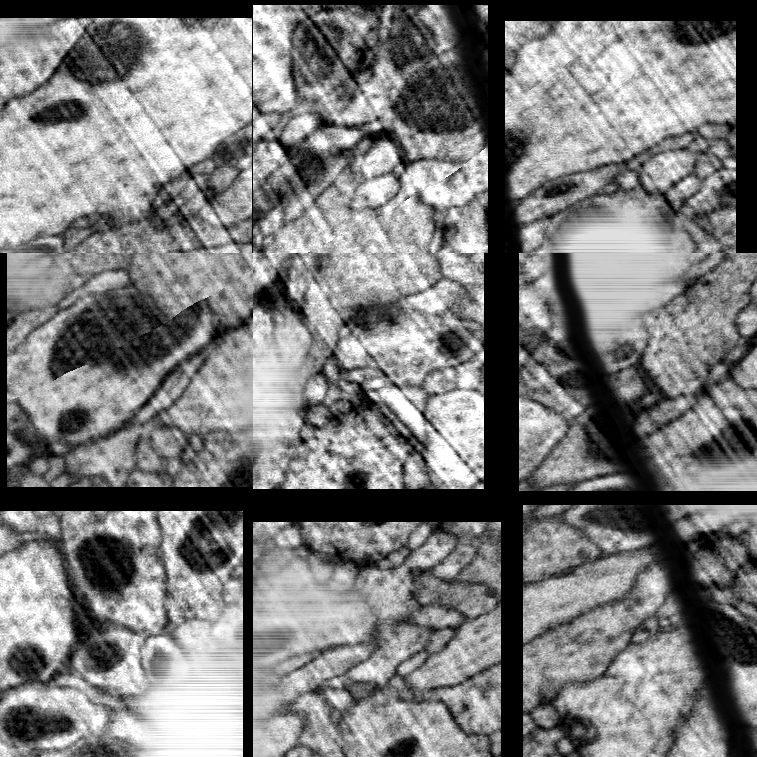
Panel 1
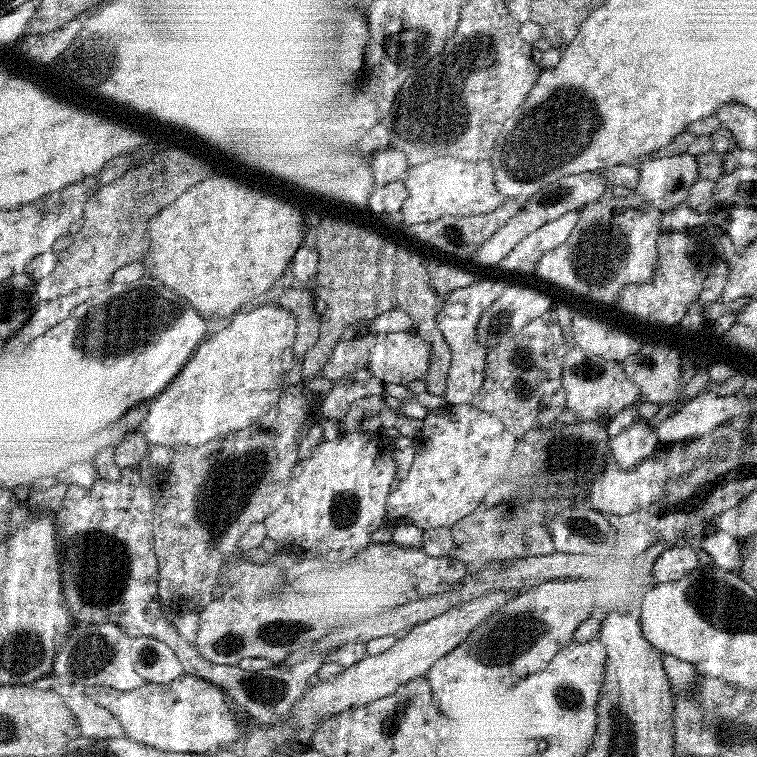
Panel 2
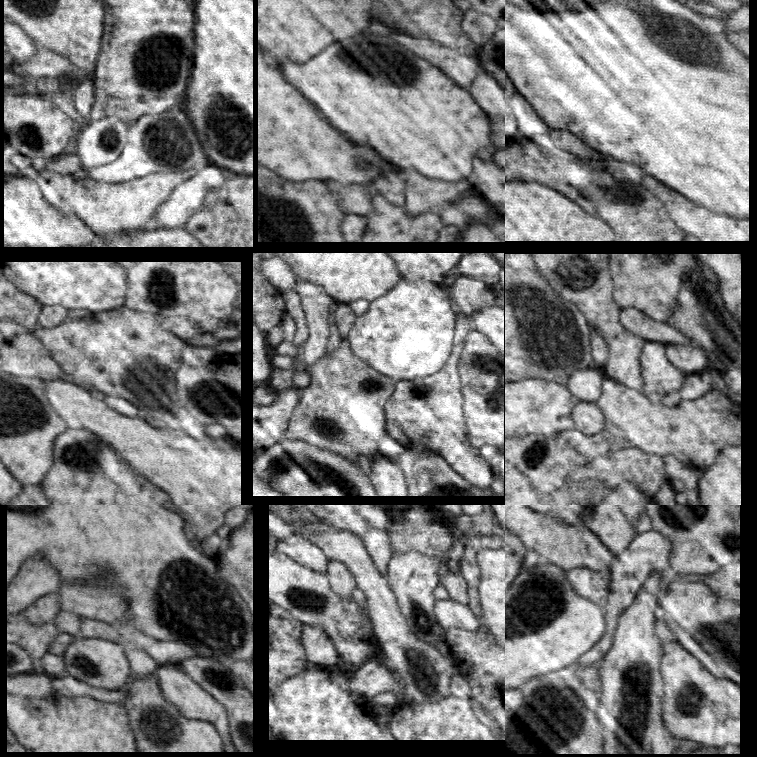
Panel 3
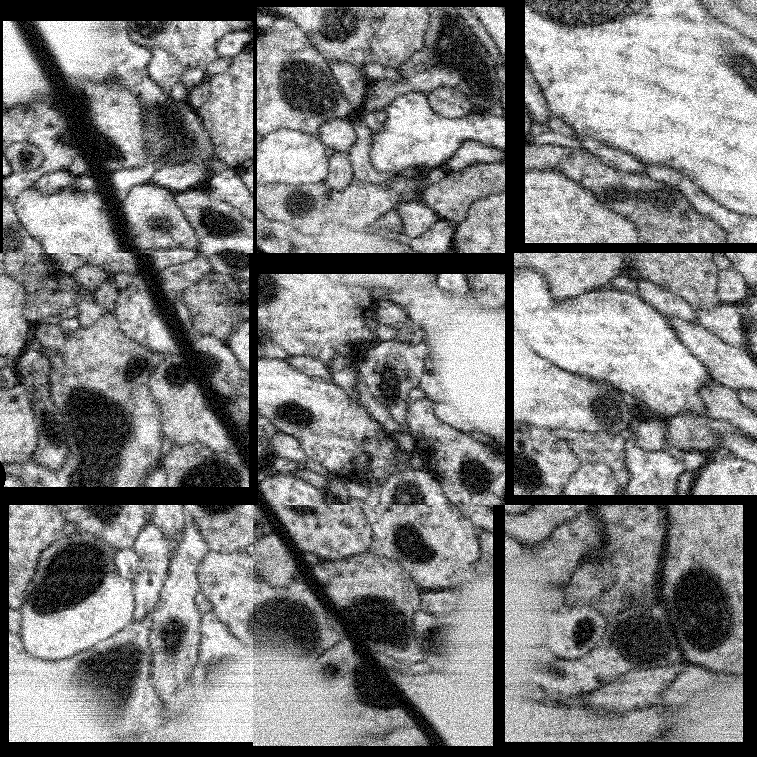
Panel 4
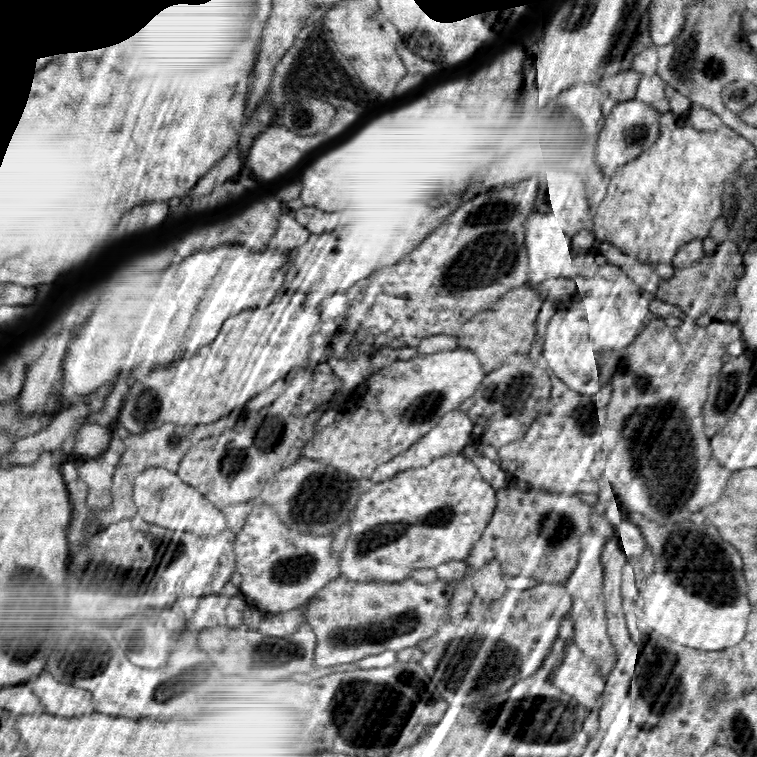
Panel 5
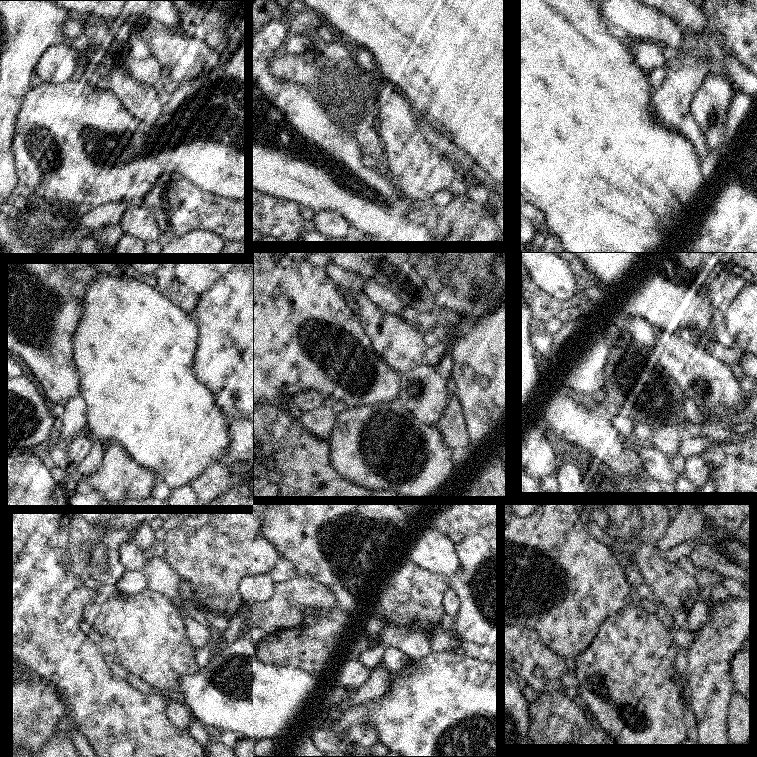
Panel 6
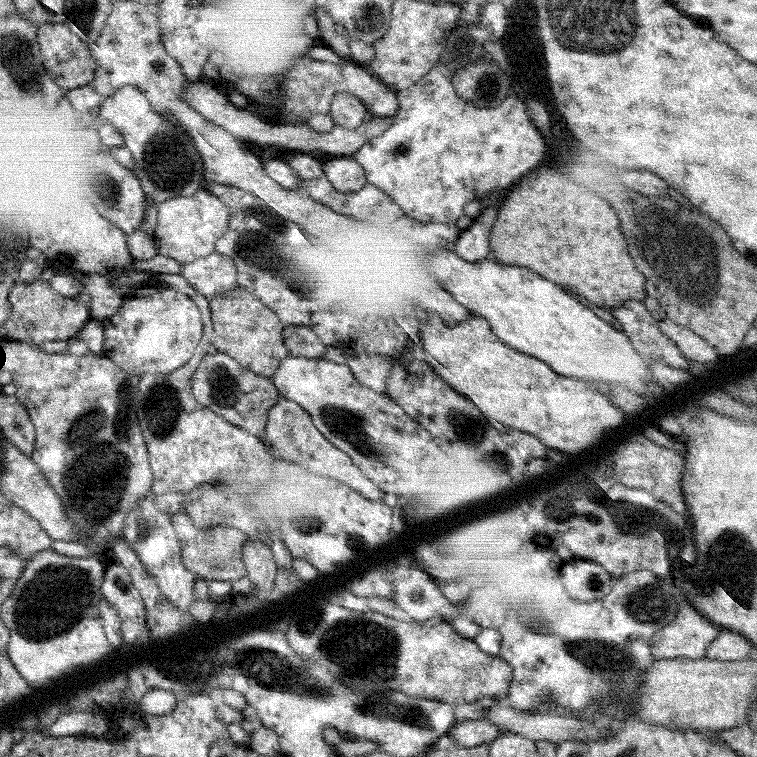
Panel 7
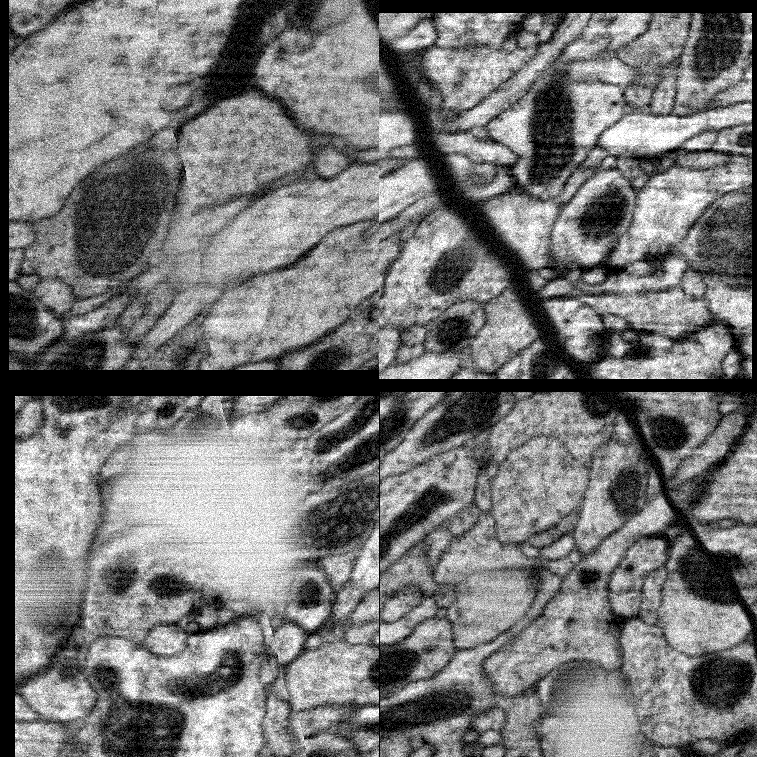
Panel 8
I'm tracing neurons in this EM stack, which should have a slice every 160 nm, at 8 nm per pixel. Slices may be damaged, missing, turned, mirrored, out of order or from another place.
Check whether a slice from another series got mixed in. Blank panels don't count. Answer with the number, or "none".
6

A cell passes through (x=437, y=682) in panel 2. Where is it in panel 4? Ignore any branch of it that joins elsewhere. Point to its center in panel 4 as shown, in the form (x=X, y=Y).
(x=282, y=630)

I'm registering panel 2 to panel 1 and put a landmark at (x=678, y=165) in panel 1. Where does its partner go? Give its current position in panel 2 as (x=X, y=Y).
(x=693, y=169)

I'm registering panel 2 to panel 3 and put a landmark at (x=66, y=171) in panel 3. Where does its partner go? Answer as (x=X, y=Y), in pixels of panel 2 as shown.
(x=190, y=678)

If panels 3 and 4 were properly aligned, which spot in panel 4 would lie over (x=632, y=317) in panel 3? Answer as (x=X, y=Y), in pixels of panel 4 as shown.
(x=392, y=75)

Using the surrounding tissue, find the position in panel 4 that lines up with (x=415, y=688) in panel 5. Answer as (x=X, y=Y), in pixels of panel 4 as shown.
(x=344, y=650)

